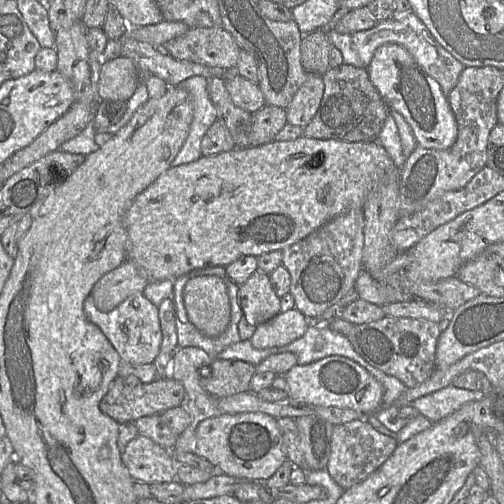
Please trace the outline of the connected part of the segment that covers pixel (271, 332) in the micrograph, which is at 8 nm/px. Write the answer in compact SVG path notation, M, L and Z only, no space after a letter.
M293 308L256 326L250 341L257 349L281 347L303 336L310 324L305 315Z

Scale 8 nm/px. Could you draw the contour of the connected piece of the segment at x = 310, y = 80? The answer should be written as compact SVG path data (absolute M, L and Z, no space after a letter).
M309 74L286 108L286 120L290 125L307 126L317 113L324 94L321 75Z

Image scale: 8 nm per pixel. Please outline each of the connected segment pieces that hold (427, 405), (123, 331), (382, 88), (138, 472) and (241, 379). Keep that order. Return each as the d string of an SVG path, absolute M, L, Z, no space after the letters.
M453 384L413 401L420 415L436 423L458 410L463 404L479 401L487 392L462 389Z
M142 292L131 294L109 312L101 312L89 294L84 300L83 310L87 318L108 338L123 362L149 364L160 353L162 330L159 310Z
M388 43L377 48L367 72L390 110L400 113L410 125L418 146L445 150L455 143L458 126L447 96L439 83L415 62L404 47Z
M137 435L121 451L121 458L134 481L169 483L176 480L176 466L171 450L148 437Z
M215 358L210 368L212 371L208 374L208 378L204 379L206 375L203 375L203 369L200 371L200 378L202 376L202 385L204 389L215 398L229 397L249 391L251 379L256 374L255 366L242 360Z

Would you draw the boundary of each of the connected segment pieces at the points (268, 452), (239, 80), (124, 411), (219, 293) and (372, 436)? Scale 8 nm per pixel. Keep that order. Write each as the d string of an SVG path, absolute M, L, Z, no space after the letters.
M259 412L219 414L202 421L196 431L193 452L206 458L225 475L248 481L266 481L287 461L283 450L282 436L276 418Z
M240 75L224 77L224 79L231 100L237 107L254 113L266 105L258 84L254 84Z
M117 377L110 385L107 394L100 401L100 410L117 423L135 422L145 416L160 415L168 409L184 405L185 389L172 377L157 378L151 383L136 386L127 384L126 377Z
M215 275L190 278L183 290L189 322L208 337L221 335L230 322L230 301L224 281Z
M365 419L334 425L327 471L336 484L348 490L374 473L398 445L397 439L378 432Z

